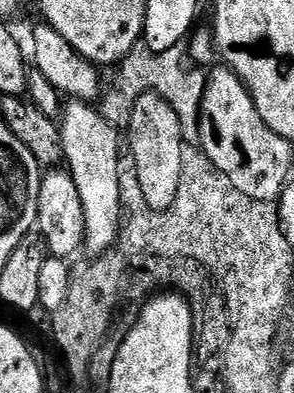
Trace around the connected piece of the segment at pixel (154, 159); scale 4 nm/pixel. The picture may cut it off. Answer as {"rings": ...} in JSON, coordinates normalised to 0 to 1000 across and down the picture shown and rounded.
{"rings":[[[541,234],[476,242],[449,277],[435,331],[435,389],[459,399],[463,445],[473,448],[486,506],[510,532],[544,542],[561,542],[599,517],[612,481],[616,389],[626,382],[612,305],[599,298],[595,270],[561,254],[575,257]]]}

